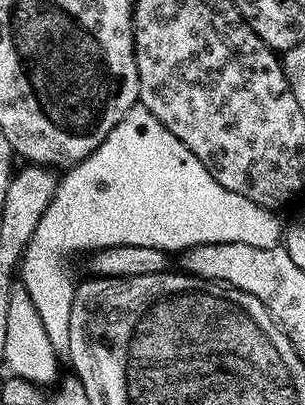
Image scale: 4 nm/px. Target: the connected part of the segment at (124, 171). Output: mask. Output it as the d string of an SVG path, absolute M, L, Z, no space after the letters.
M141 106L127 111L125 118L109 130L105 142L93 150L89 158L74 164L62 173L56 183L55 193L37 222L37 230L27 244L21 261L21 288L40 315L41 323L48 334L56 353L66 353L69 346L69 310L73 310L75 284L67 280L39 280L39 264L59 264L74 252L94 253L109 246L153 246L168 254L182 253L185 248L198 244L220 244L221 242L245 242L245 246L274 248L281 240L281 224L274 211L262 208L233 190L225 190L205 166L182 142L157 118Z

